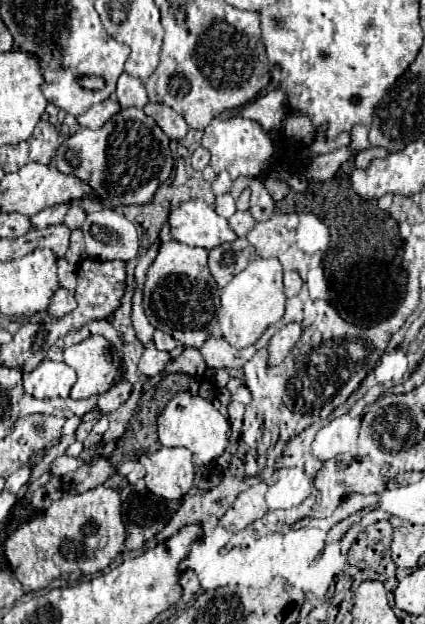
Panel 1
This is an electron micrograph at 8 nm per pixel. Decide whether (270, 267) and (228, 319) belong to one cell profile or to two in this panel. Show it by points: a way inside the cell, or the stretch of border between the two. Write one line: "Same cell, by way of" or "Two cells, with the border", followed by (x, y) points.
Same cell, by way of (253, 302), (227, 317)

